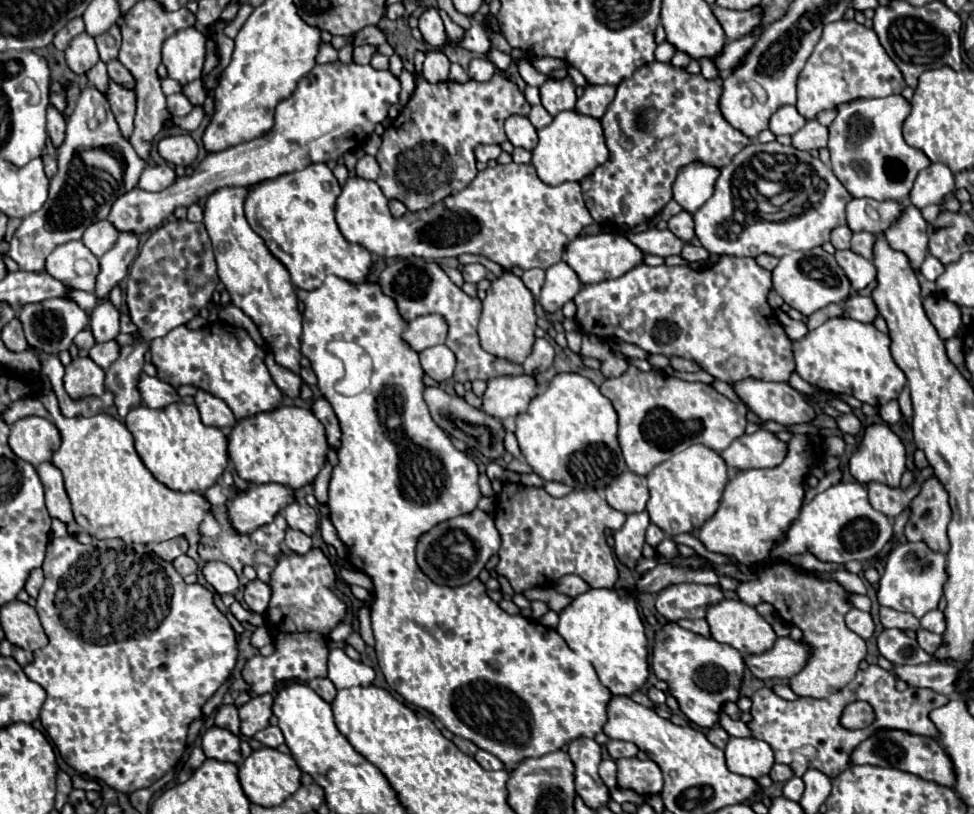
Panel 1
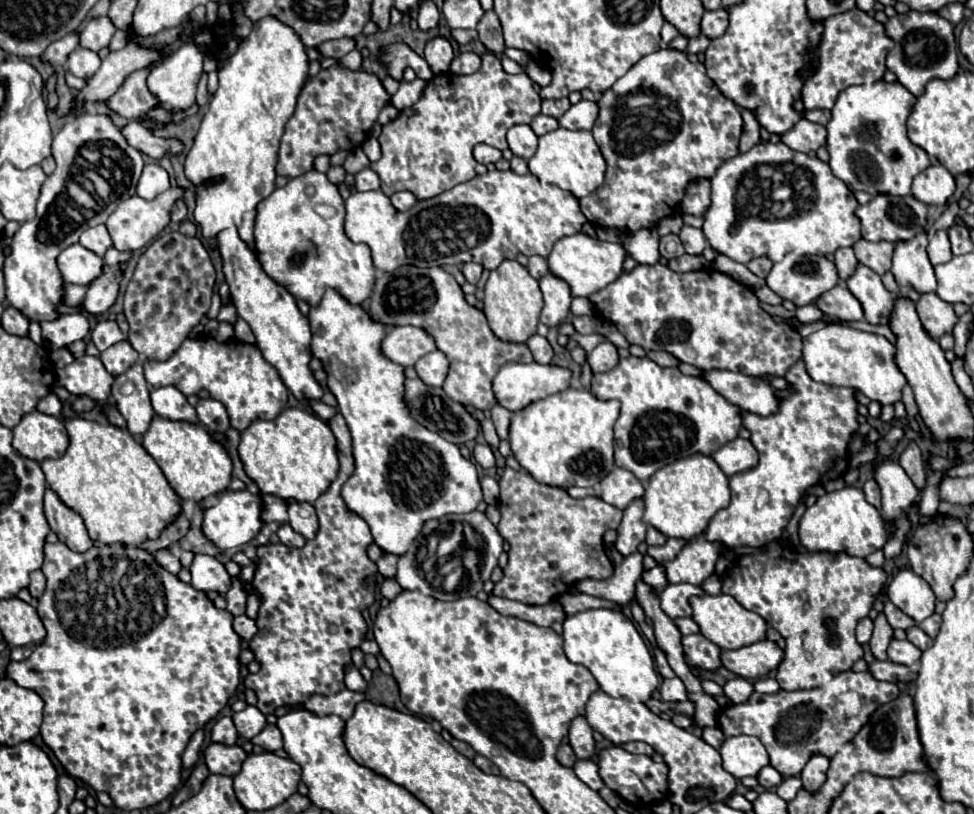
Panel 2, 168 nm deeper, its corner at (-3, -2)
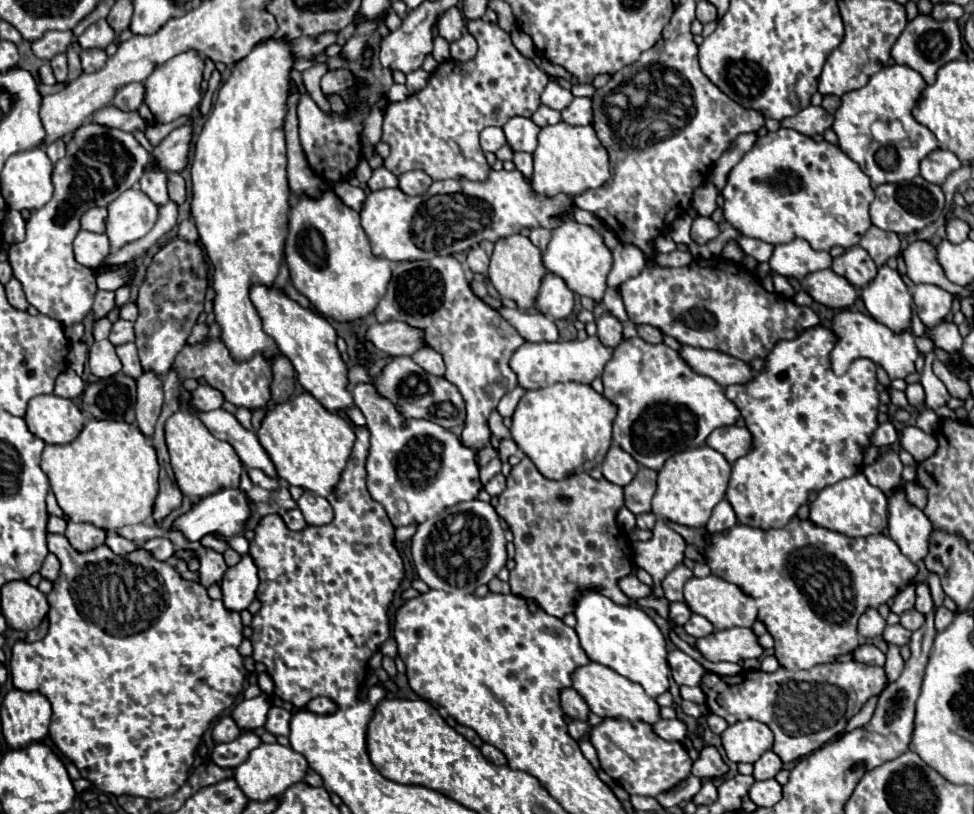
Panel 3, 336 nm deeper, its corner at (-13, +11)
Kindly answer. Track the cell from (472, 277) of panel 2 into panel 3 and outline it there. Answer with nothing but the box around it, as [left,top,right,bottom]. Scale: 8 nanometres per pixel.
[467,248,489,272]

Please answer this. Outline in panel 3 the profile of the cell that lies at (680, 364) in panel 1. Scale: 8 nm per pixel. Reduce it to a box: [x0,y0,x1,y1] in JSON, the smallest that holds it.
[637,326,663,344]

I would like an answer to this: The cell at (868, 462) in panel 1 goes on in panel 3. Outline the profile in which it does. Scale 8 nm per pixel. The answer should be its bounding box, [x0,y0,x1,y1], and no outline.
[889,480,933,562]

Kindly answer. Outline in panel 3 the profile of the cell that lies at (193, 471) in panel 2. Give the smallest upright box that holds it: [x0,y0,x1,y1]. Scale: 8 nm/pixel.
[165,410,241,498]

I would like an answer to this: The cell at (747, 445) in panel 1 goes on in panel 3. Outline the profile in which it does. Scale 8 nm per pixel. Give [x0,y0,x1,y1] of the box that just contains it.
[707,426,753,464]

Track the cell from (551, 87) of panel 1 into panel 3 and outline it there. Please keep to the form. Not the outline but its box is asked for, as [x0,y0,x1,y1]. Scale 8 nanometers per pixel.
[541,80,573,110]

